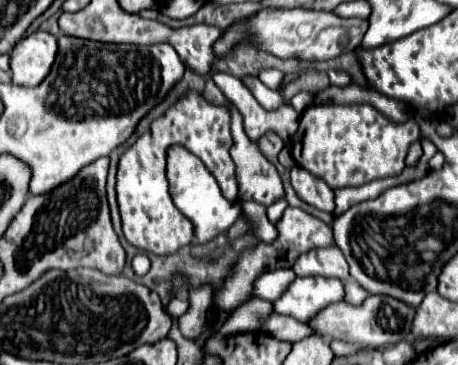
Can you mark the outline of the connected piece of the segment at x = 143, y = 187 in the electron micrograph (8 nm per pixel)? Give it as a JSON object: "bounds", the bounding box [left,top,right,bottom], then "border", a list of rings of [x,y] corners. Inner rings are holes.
{"bounds":[117,93,237,255],"border":[[[199,93],[181,97],[163,117],[151,123],[151,129],[141,135],[119,161],[117,171],[117,201],[121,209],[123,233],[131,245],[155,255],[171,255],[190,245],[194,226],[171,201],[165,179],[165,149],[169,145],[183,145],[211,169],[221,193],[227,201],[237,199],[236,167],[229,149],[232,146],[231,117],[225,107],[205,101]]]}

